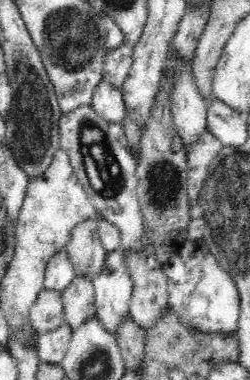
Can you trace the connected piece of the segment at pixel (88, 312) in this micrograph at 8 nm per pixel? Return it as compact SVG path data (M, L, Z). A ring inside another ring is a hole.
M76 274L76 278L61 292L64 304L64 319L77 329L82 323L96 315L94 285L87 276Z

